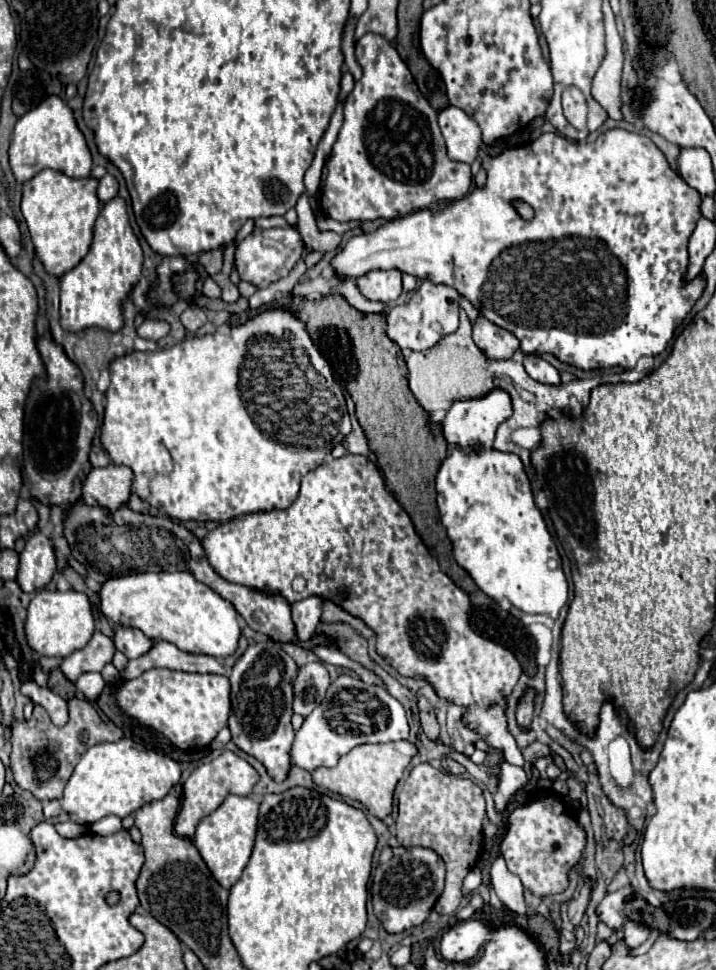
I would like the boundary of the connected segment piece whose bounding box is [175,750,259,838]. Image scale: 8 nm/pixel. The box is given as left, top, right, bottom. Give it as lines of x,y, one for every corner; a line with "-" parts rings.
225,750
215,760
201,764
199,768
193,770
193,774
183,784
183,802
181,802
177,820
175,820
175,832
183,838
191,838
195,834
195,826
199,824
199,820
203,816
211,814
213,810
217,810
227,794
249,796
257,780
259,780
259,774
255,772
255,768
247,760
243,760
241,756
237,756
235,752
229,752
229,750

